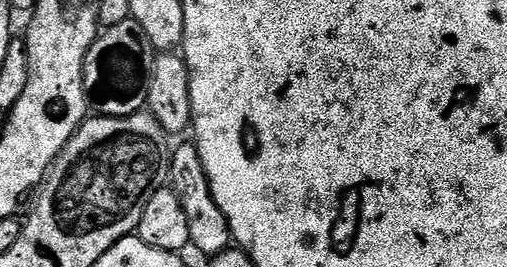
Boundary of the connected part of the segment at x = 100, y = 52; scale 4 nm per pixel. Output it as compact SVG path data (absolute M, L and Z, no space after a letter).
M129 18L121 21L121 25L106 28L89 49L83 66L83 88L90 110L96 116L105 117L140 114L147 106L156 54L149 37L145 37L145 29L141 29L135 19Z

